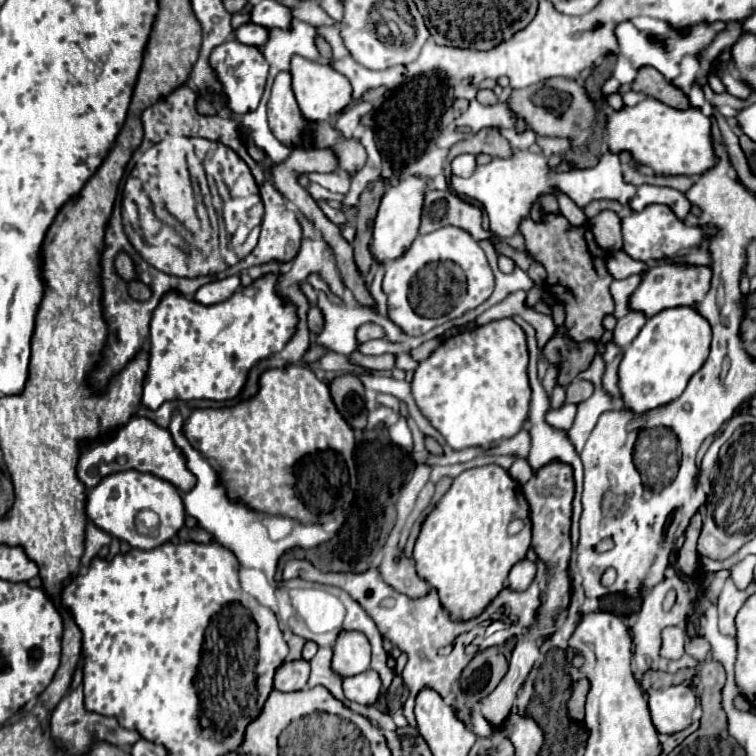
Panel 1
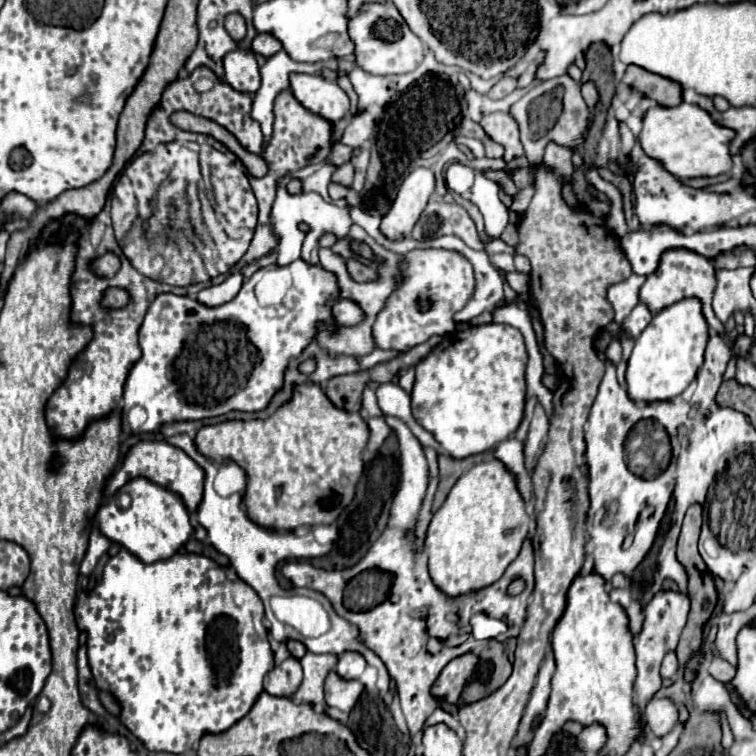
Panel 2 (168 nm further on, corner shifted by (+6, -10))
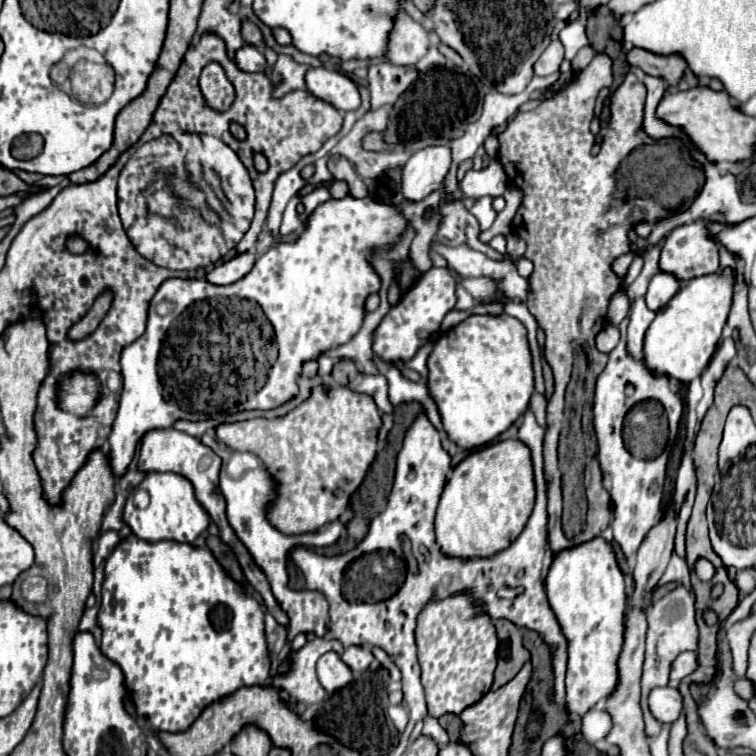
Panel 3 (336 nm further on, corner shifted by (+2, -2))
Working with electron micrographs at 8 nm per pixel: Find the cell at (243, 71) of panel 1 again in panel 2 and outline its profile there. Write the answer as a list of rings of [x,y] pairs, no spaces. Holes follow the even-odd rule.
[[[235,49],[225,55],[225,83],[239,93],[255,95],[259,89],[259,65],[255,55],[247,49]]]

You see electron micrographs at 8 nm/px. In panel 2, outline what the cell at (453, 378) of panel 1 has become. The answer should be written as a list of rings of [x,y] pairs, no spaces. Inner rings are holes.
[[[487,323],[449,333],[415,365],[413,417],[439,441],[449,457],[465,459],[483,453],[517,431],[523,419],[525,365],[525,341],[509,325]]]

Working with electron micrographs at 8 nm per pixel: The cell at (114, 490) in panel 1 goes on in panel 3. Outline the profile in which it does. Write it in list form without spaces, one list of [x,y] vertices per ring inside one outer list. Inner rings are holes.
[[[147,473],[147,477],[143,479],[143,483],[139,487],[141,488],[136,489],[134,495],[129,495],[127,505],[125,505],[125,513],[123,513],[125,523],[131,527],[131,531],[137,537],[151,541],[151,543],[163,541],[163,539],[173,539],[173,541],[179,541],[179,543],[193,543],[209,527],[211,517],[203,509],[203,505],[195,499],[193,485],[183,475],[177,475],[177,473]]]

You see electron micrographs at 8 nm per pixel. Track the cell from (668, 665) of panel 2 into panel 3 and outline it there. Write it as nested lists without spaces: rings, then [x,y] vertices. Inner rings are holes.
[[[685,651],[683,655],[679,655],[679,657],[675,659],[673,669],[671,669],[671,679],[673,679],[673,681],[681,681],[683,677],[691,675],[697,667],[699,667],[697,653],[693,653],[693,651]]]

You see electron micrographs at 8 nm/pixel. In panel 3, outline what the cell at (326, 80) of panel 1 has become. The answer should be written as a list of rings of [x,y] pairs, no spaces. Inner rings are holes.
[[[325,67],[309,69],[305,81],[307,81],[307,89],[315,97],[331,103],[339,111],[353,111],[361,105],[357,85],[339,71],[329,71]]]

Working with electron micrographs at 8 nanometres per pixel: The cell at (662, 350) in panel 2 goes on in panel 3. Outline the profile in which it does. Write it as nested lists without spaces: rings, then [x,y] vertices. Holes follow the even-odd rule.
[[[721,269],[711,275],[689,279],[681,285],[679,293],[657,311],[645,335],[645,363],[655,375],[669,375],[683,383],[693,381],[709,365],[711,355],[721,339],[721,331],[727,323],[727,315],[733,299],[735,275],[733,269]]]

